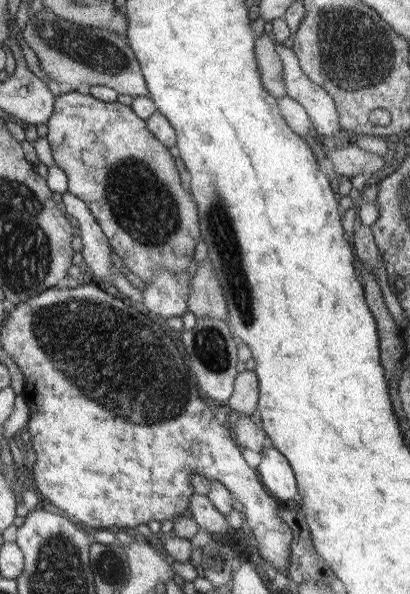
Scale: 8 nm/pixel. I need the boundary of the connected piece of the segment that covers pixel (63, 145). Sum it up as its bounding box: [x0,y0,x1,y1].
[45,89,199,283]

